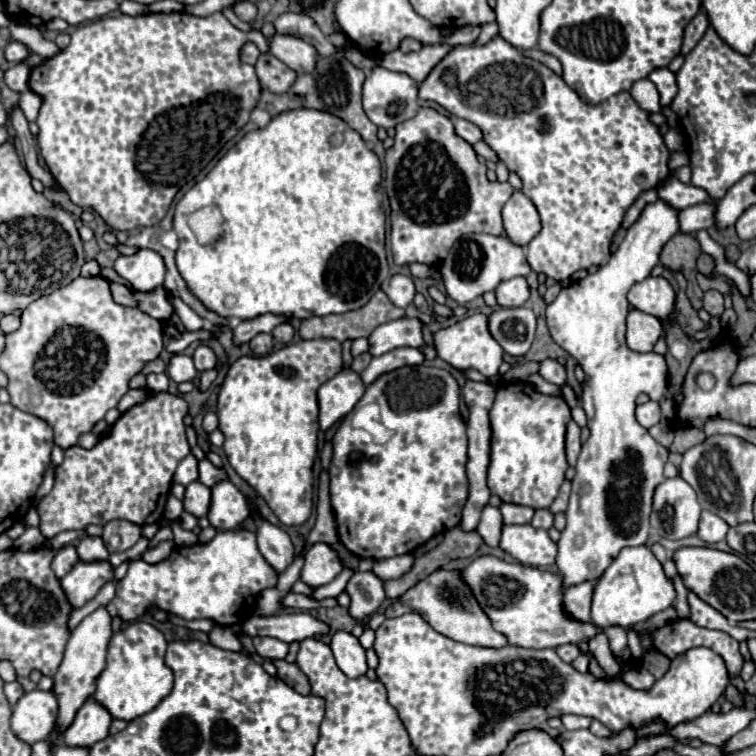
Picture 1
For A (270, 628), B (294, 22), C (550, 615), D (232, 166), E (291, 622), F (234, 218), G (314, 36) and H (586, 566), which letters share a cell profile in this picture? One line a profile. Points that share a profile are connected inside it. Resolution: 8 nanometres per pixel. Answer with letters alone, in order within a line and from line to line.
A E
B G
C
D F
H

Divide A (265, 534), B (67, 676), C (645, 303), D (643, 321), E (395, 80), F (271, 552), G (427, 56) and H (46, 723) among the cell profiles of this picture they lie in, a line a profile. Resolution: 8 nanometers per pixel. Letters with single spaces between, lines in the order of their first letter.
A F
B
C
D
E
G
H

